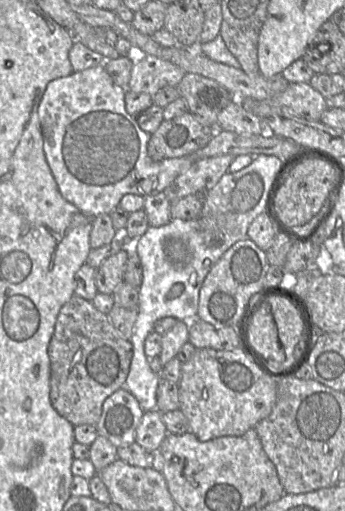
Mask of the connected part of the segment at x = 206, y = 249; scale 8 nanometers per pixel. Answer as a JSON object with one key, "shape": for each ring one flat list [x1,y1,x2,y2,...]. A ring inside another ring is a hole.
{"shape":[[254,156,253,161,247,167,234,173,227,171,220,178,218,183,209,190,201,214,196,219,171,219,163,226,149,226,147,231,132,243,131,248,138,254,142,263,143,277,139,286,138,316,130,340,133,346,133,357,129,374,122,388,125,388,137,399,144,412,156,409,156,391,160,382,159,375,150,368,148,357,144,352,146,337,153,331,155,322,161,318,173,317,185,323,191,323,198,319,199,293,205,277,212,266,233,244,243,239,249,239,247,230,252,221,263,213,269,187,280,164,281,160,276,156]]}

